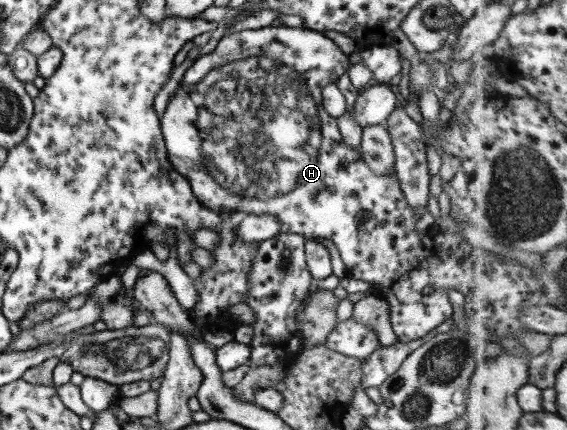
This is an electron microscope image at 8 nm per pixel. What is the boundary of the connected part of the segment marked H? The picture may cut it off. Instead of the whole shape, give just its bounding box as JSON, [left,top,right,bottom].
[159,24,547,342]

